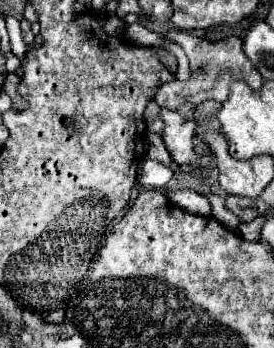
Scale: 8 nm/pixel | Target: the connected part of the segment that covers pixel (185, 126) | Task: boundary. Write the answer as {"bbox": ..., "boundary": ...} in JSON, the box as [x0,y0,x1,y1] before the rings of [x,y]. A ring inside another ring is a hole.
{"bbox":[161,109,197,165],"boundary":[[[161,109],[163,119],[163,143],[171,153],[175,163],[181,165],[195,165],[197,153],[193,151],[193,137],[197,131],[197,123],[191,119],[181,117],[177,111]]]}

